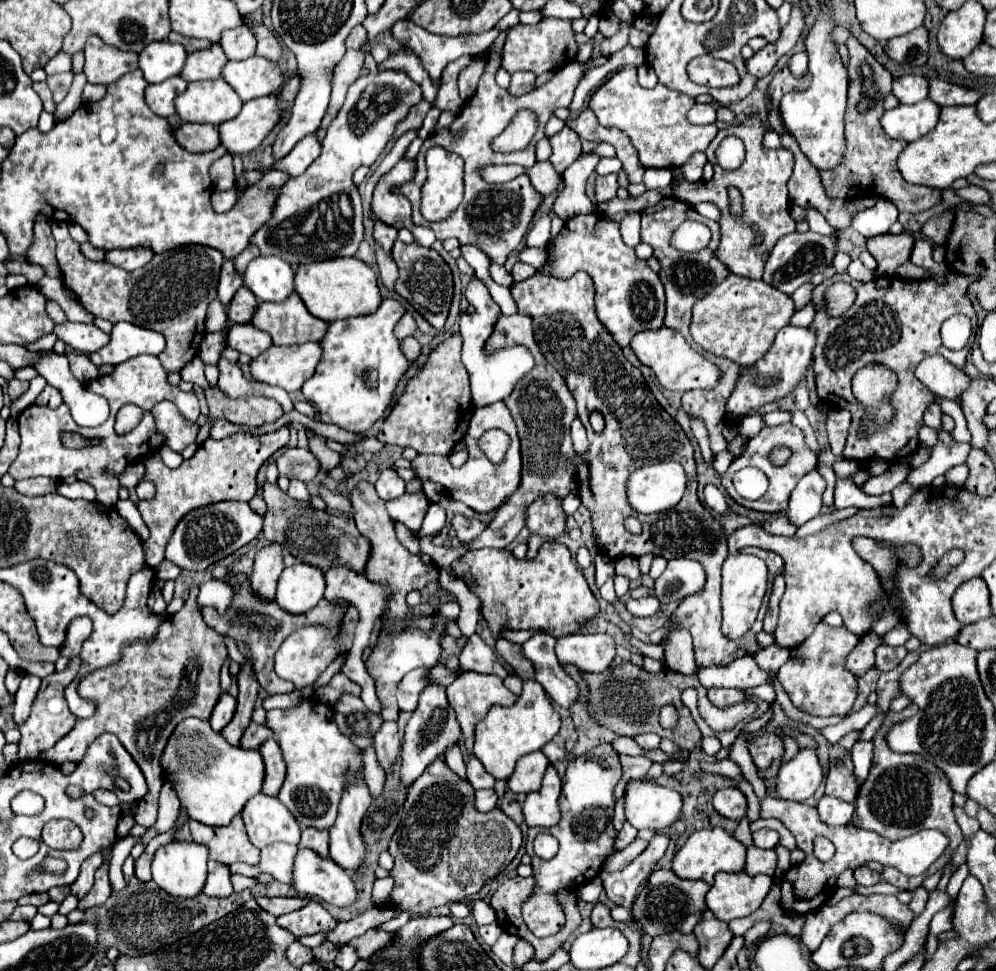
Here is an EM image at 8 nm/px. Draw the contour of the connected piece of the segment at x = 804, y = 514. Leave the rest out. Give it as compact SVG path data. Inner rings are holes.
M817 470L807 472L797 482L797 486L791 494L791 500L789 500L789 508L787 508L787 516L791 518L793 524L801 526L819 514L823 490L825 490L825 480L821 478L821 474Z

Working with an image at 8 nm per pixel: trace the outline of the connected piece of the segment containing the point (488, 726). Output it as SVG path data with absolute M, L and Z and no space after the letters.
M529 680L523 684L523 692L513 706L489 708L487 716L475 728L473 754L491 776L507 780L515 768L515 762L529 752L541 750L543 744L547 744L551 738L557 736L559 728L561 728L561 716L553 708L547 692L539 682Z

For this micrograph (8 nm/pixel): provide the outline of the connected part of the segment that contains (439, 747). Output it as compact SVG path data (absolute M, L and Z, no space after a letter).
M427 686L421 696L419 704L411 716L411 720L405 726L405 736L403 736L403 746L401 746L401 768L399 768L399 782L403 788L409 788L429 766L431 760L441 756L447 746L453 746L461 738L461 728L455 716L455 710L451 710L445 688L441 686Z

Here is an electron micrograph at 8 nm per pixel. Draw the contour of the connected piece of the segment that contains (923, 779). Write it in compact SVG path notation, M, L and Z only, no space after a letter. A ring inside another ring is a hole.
M911 704L901 712L889 712L885 724L881 726L881 730L875 734L873 744L875 744L875 754L873 754L873 766L871 772L867 776L867 780L863 782L857 800L855 800L855 812L853 812L853 824L865 830L873 830L879 836L887 838L887 840L901 840L907 838L915 832L919 832L921 828L935 828L941 830L947 838L949 838L949 846L945 848L945 852L941 854L941 858L937 858L927 872L923 872L921 876L905 876L895 868L885 868L883 872L883 880L901 888L901 890L915 890L917 886L921 886L921 882L931 876L935 870L939 870L939 866L945 866L953 854L953 850L959 846L959 842L963 840L961 828L955 822L955 814L953 814L953 788L947 780L947 776L937 770L935 764L927 762L923 756L919 754L897 754L887 746L887 734L889 730L903 722L909 720L911 716L917 714L917 706Z

